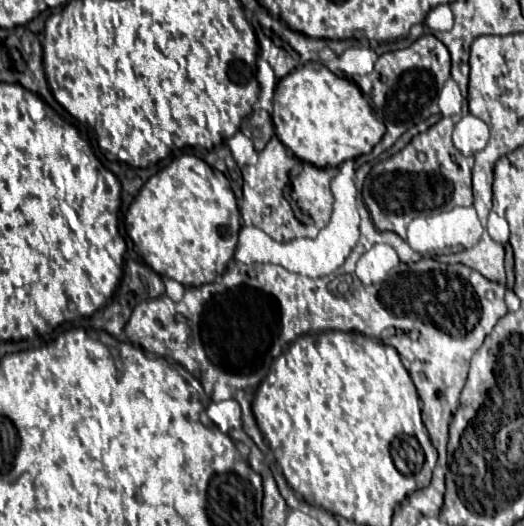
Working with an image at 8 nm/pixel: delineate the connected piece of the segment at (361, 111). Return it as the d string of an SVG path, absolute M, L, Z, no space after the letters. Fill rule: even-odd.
M307 62L279 80L273 100L275 136L303 162L317 168L339 166L345 160L369 154L385 134L385 126L375 120L369 100L359 86L333 74L321 62Z

